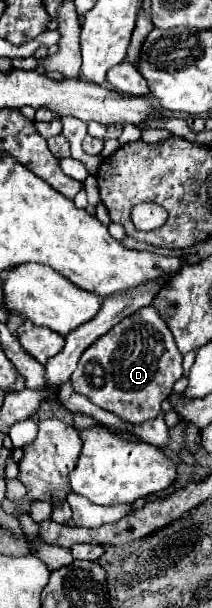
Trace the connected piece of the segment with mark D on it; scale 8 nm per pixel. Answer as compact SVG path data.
M148 306L124 318L104 338L98 338L82 354L70 382L78 394L126 422L146 422L160 414L160 404L170 396L174 382L180 378L182 354L158 310Z

